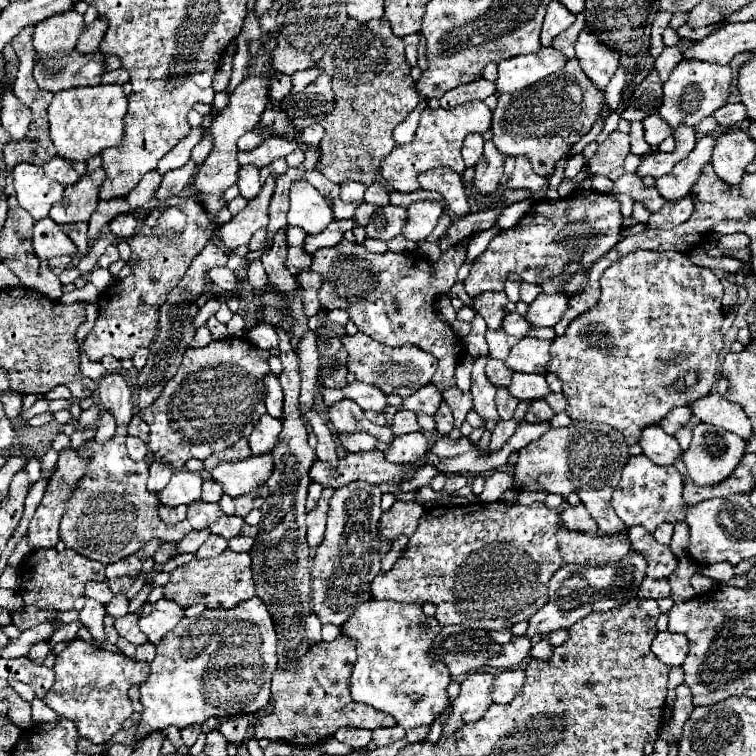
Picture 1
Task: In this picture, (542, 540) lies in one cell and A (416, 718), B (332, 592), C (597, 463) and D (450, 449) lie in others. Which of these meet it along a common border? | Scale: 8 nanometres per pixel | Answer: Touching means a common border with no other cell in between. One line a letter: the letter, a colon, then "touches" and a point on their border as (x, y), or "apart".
A: touches (396, 601)
B: touches (372, 583)
C: touches (608, 537)
D: apart

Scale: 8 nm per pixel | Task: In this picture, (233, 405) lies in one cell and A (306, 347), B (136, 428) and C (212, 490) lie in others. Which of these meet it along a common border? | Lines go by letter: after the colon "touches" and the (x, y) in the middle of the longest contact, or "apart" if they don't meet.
A: apart
B: touches (146, 424)
C: apart

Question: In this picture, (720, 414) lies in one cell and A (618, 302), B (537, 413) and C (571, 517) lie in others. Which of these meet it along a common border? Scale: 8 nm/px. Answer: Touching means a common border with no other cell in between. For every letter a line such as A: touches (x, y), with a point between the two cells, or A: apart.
A: touches (700, 396)
B: apart
C: apart

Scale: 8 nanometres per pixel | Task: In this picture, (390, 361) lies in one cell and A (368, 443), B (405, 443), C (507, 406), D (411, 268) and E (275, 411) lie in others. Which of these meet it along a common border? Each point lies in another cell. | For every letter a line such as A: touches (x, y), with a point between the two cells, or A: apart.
A: apart
B: apart
C: apart
D: touches (404, 345)
E: apart

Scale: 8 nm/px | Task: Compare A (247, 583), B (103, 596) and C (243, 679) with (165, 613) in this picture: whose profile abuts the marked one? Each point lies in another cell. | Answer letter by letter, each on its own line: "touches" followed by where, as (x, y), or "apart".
A: touches (174, 601)
B: apart
C: touches (169, 631)

